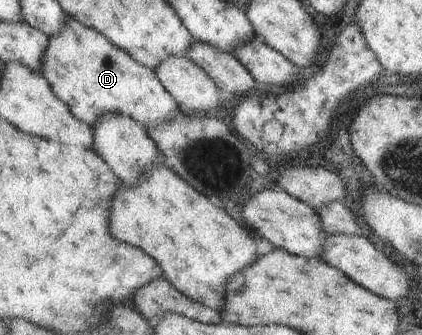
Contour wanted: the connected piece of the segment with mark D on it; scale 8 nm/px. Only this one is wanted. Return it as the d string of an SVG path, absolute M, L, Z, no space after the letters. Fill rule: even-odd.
M72 16L67 17L66 28L50 37L50 45L44 55L41 74L48 80L55 94L72 110L72 113L91 126L95 125L100 116L107 116L107 113L118 112L129 115L146 127L148 124L162 124L174 120L178 117L178 113L185 111L164 87L153 69L137 62L127 50L111 42L103 33L85 26Z

